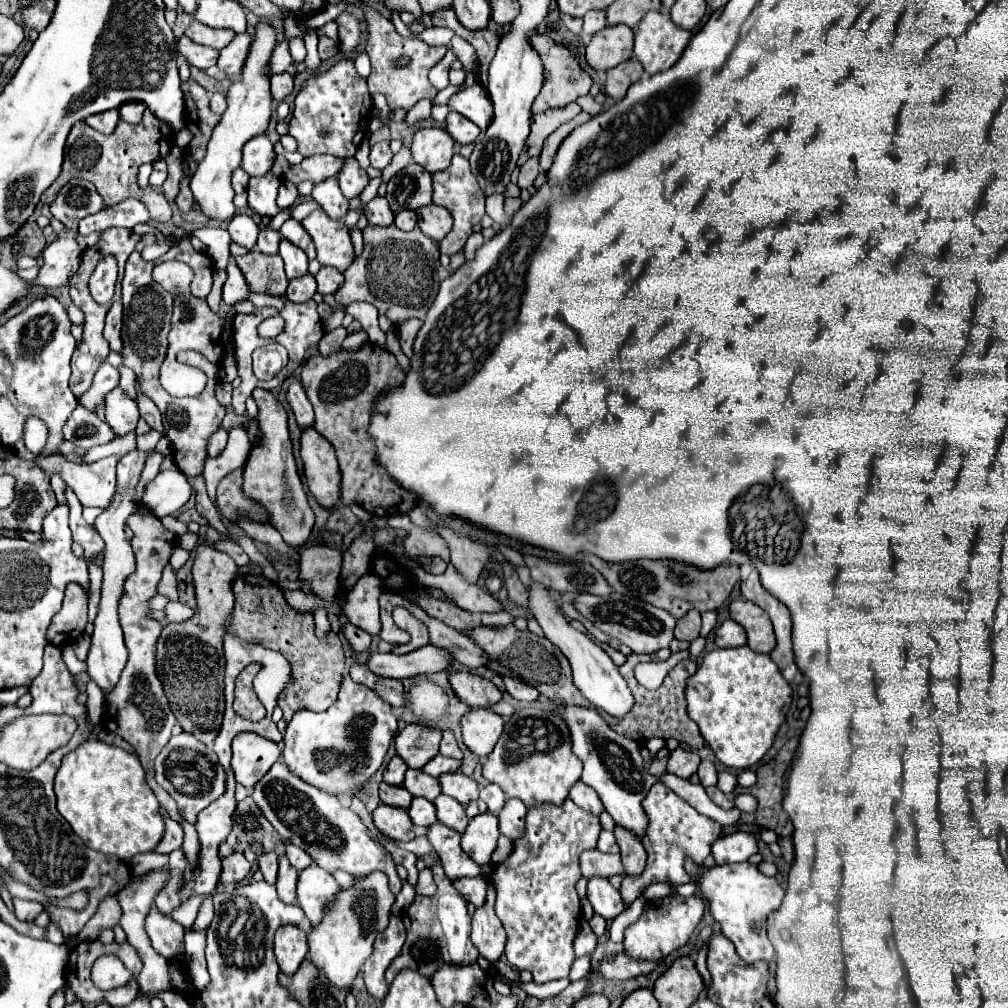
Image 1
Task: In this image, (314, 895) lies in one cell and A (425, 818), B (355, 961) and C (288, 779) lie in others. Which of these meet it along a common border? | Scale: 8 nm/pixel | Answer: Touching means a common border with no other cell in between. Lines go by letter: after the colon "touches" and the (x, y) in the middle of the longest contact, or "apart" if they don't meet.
A: apart
B: touches (325, 910)
C: touches (322, 868)

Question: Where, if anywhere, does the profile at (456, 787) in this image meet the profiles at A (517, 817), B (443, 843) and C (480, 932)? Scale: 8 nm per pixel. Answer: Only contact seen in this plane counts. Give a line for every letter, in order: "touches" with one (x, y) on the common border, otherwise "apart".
A: apart
B: apart
C: apart

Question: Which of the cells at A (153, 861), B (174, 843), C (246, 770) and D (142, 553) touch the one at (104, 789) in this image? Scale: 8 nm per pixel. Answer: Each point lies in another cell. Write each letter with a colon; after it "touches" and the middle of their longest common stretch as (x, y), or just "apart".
A: touches (138, 854)
B: touches (162, 835)
C: apart
D: touches (146, 781)

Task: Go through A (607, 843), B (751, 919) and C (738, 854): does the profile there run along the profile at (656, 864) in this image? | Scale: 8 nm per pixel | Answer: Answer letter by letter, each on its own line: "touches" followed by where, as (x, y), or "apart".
A: apart
B: touches (694, 862)
C: touches (712, 843)

